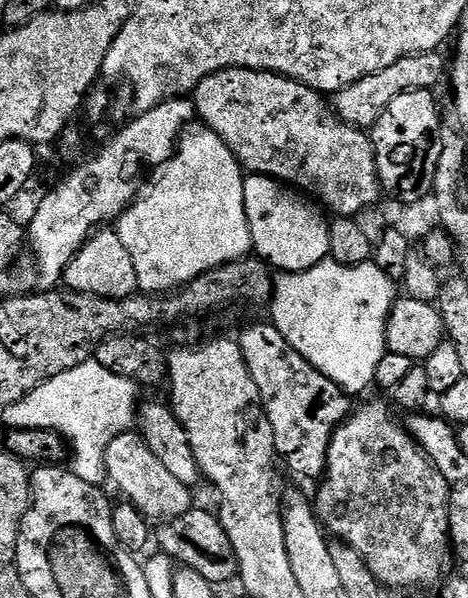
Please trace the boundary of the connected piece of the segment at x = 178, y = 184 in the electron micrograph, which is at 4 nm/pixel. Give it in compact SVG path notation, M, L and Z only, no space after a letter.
M177 150L148 196L141 195L120 217L122 246L134 258L141 293L177 291L204 272L243 260L253 251L244 205L245 173L233 152L219 151Z

